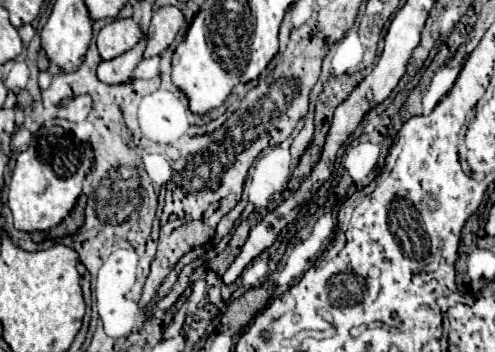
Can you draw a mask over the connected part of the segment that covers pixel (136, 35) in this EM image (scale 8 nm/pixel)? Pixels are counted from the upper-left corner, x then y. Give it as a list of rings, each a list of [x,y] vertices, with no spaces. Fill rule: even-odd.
[[[115,19],[107,23],[97,35],[97,49],[103,59],[113,59],[129,49],[133,49],[139,39],[143,37],[137,21],[129,19]]]

